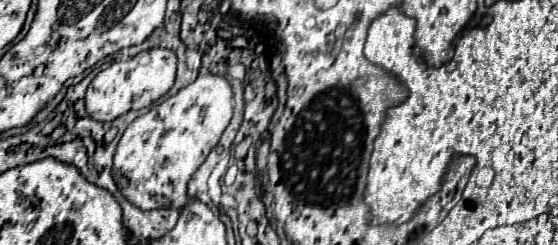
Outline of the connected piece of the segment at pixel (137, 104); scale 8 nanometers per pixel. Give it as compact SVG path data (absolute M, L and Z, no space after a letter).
M150 49L150 51L138 53L136 57L132 57L128 61L114 61L108 69L100 71L92 79L92 83L86 91L86 111L96 121L114 121L116 117L120 117L132 109L150 107L154 101L158 101L162 95L166 95L170 91L170 87L174 85L174 77L176 77L176 55L170 49Z

